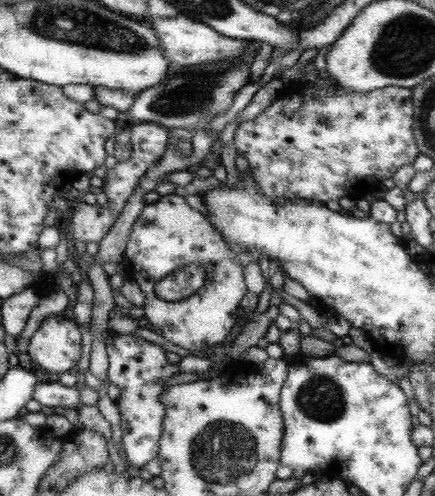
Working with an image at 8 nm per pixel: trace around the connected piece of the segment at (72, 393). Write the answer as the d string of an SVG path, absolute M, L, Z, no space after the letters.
M38 382L34 389L34 400L38 400L41 406L60 408L72 408L80 410L80 391L75 386L65 386L60 382Z

